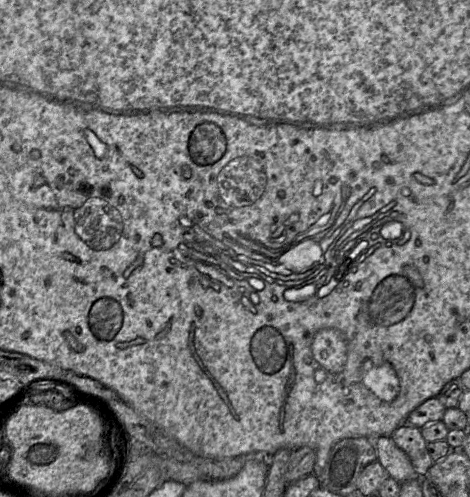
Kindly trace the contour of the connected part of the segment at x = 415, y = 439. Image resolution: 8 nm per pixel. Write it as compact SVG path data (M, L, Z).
M403 424L399 426L390 436L396 446L405 452L419 478L426 477L433 466L427 450L427 442L421 434L421 429Z

